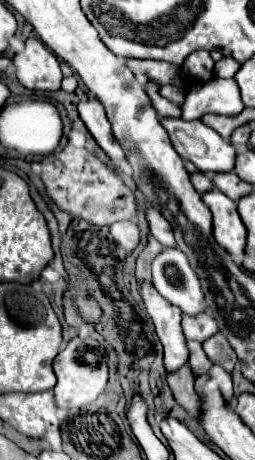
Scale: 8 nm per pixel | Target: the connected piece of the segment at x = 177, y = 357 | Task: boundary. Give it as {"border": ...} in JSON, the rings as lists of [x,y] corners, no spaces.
{"border":[[[143,280],[139,284],[139,294],[145,302],[147,314],[151,316],[157,336],[165,348],[165,368],[177,370],[183,366],[189,358],[187,346],[185,346],[185,336],[181,332],[181,310],[173,304],[169,304],[149,280]]]}

